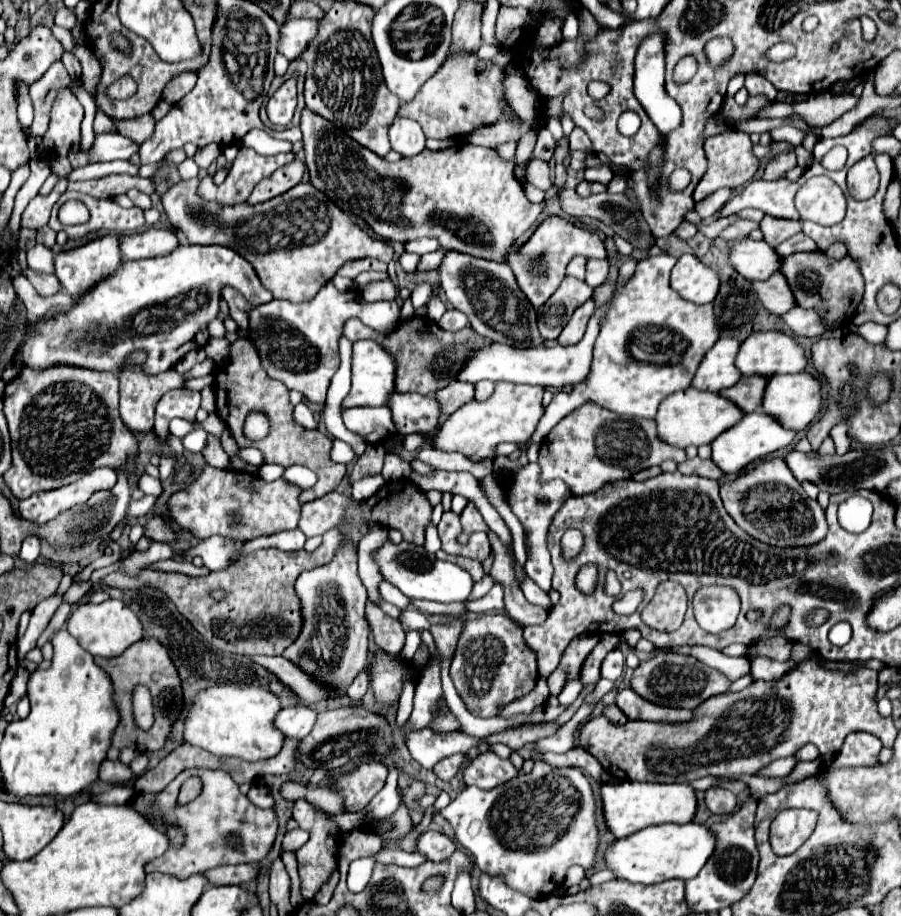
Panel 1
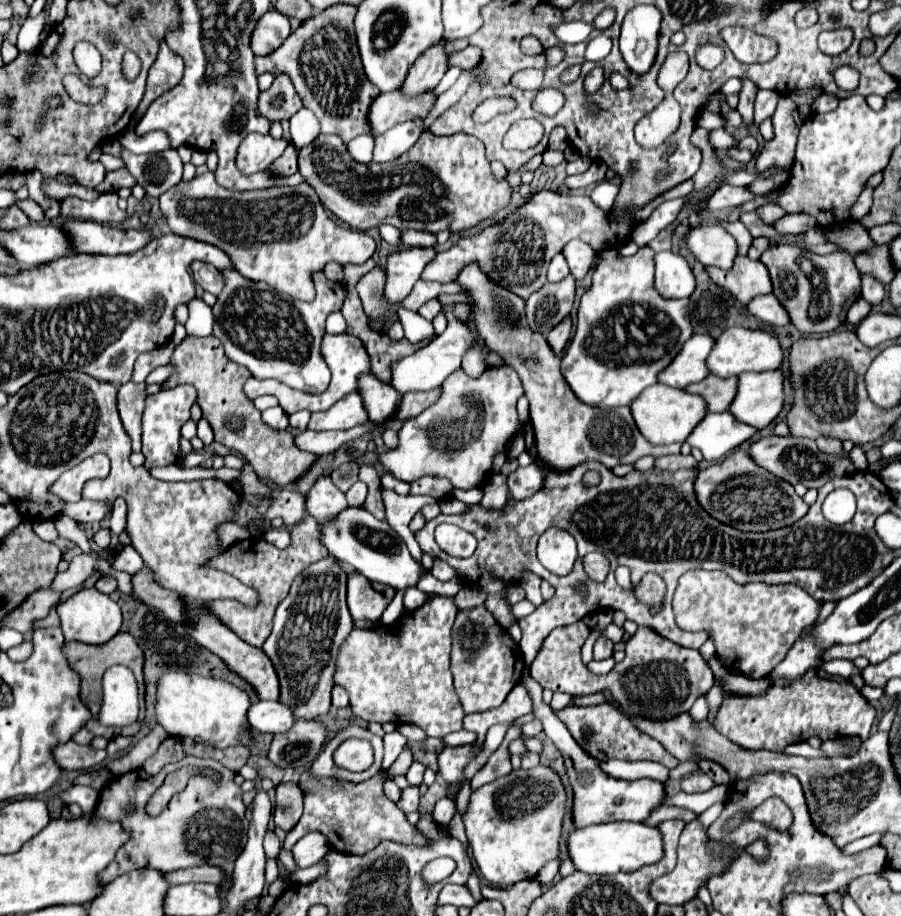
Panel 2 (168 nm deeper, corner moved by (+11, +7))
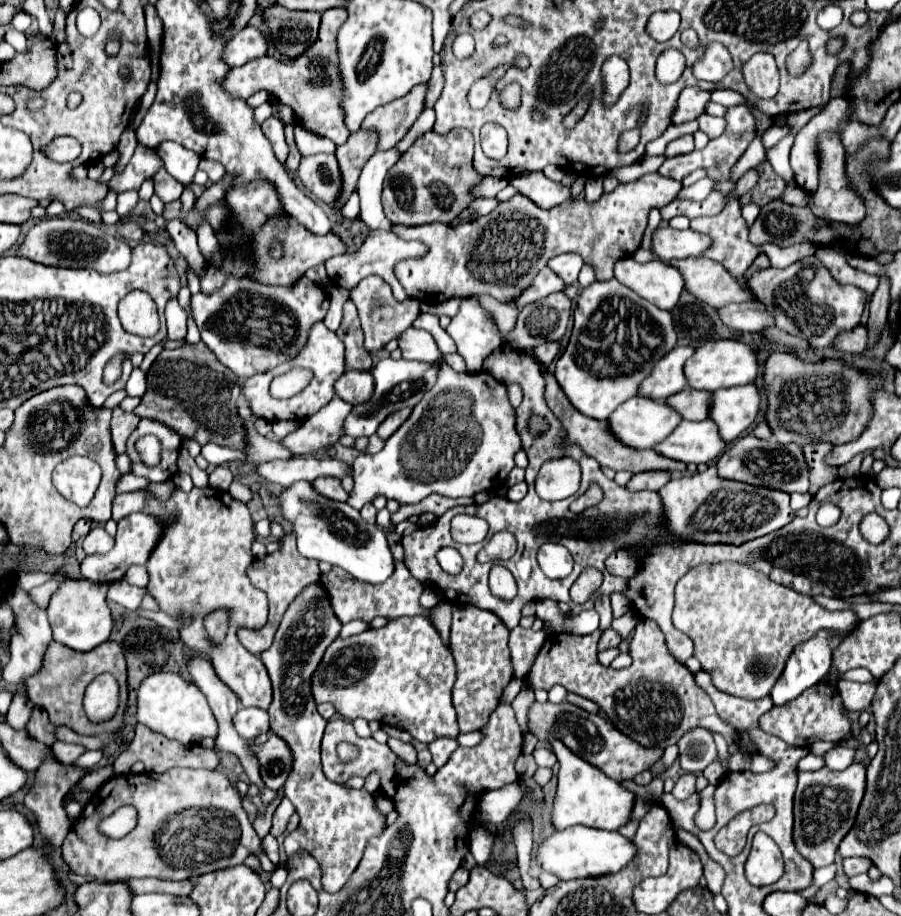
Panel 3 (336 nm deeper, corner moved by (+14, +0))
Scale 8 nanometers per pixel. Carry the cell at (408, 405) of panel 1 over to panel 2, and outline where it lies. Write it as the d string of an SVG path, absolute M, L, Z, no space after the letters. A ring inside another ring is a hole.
M363 372L363 376L359 376L359 394L363 396L369 420L377 424L389 420L401 402L401 394L371 372Z

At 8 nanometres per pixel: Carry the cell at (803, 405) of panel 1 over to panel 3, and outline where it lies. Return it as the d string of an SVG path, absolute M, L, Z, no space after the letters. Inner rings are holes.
M754 383L728 387L724 391L712 393L710 419L720 427L724 441L732 443L742 437L756 421L760 413L760 391Z

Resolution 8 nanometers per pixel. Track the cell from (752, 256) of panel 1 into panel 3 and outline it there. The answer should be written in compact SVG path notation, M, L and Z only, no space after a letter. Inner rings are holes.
M658 227L652 235L652 249L662 261L704 257L710 245L712 239L708 235L696 233L692 229L678 231L672 227Z

